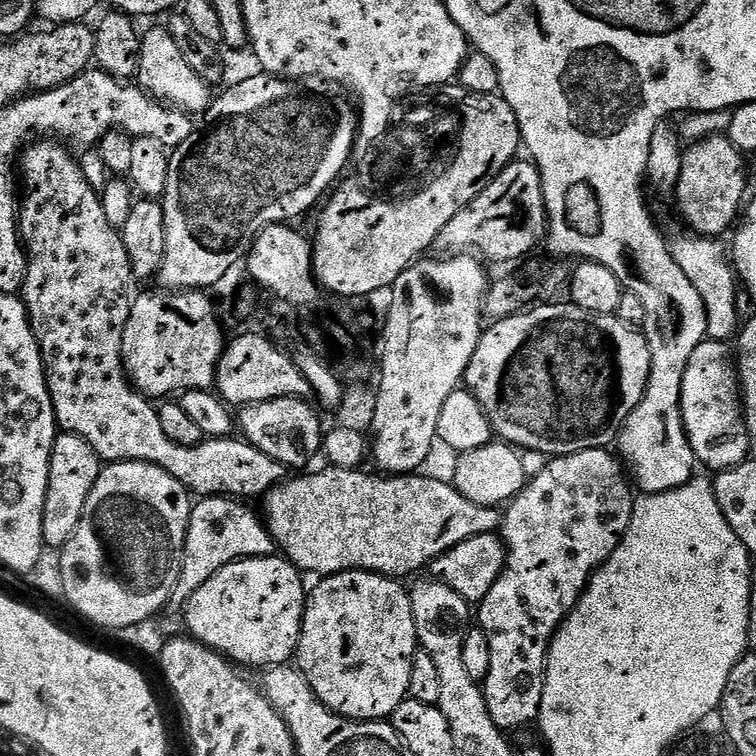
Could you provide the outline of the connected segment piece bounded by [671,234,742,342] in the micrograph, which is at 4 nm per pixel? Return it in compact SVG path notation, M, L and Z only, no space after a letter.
M699 234L687 235L677 244L671 245L674 262L682 266L682 274L686 274L686 278L690 278L691 284L694 285L694 290L702 294L702 306L706 306L707 339L731 341L731 336L733 339L742 327L742 316L740 320L740 304L736 301L738 277L730 259L729 249L723 244L723 239Z

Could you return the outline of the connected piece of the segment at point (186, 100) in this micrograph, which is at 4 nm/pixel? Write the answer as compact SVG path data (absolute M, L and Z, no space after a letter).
M164 26L143 33L140 42L138 84L149 96L167 102L188 114L207 113L208 106L214 99L213 89L194 71L190 62L182 58L182 50L178 50L178 42L174 42L174 38Z

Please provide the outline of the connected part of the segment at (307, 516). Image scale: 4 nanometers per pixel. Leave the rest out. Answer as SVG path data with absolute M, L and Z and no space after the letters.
M324 466L321 472L312 472L309 476L296 476L285 479L283 482L276 484L264 497L264 512L262 508L262 519L268 526L268 532L271 533L272 539L276 541L279 551L287 558L289 562L295 564L301 573L317 572L317 577L323 578L333 576L339 572L376 572L379 576L390 576L393 578L405 578L411 572L420 572L427 569L436 561L439 556L446 554L458 542L466 542L466 538L474 538L478 534L490 534L496 532L502 524L502 512L499 507L491 508L490 506L478 506L470 502L455 486L455 483L444 480L435 480L432 476L420 476L424 474L375 474L371 476L365 470L353 470L350 468L333 468Z

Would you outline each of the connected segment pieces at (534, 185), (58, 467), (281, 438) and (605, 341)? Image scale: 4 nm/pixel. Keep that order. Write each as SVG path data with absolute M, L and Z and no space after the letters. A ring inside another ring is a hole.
M528 158L508 164L470 206L466 206L442 230L435 247L449 253L464 254L480 248L479 255L488 260L520 260L527 252L541 247L548 226L548 211L542 190L542 178ZM484 256L485 257L484 257ZM488 259L488 260L487 260Z
M69 432L57 435L50 454L50 478L42 514L42 534L49 549L62 549L74 538L74 530L78 530L78 522L82 522L82 510L86 510L86 498L90 498L90 490L94 490L94 482L98 482L101 467L101 458L90 442Z
M287 396L274 398L261 404L246 404L238 412L238 432L249 444L258 446L262 454L270 454L278 463L304 464L312 455L324 447L325 425L320 425L320 416L308 405L304 398Z
M571 302L543 304L485 327L464 375L467 391L488 415L493 433L513 446L541 451L549 458L591 448L608 448L644 397L652 369L648 339L637 325L622 322L615 314L594 314Z

